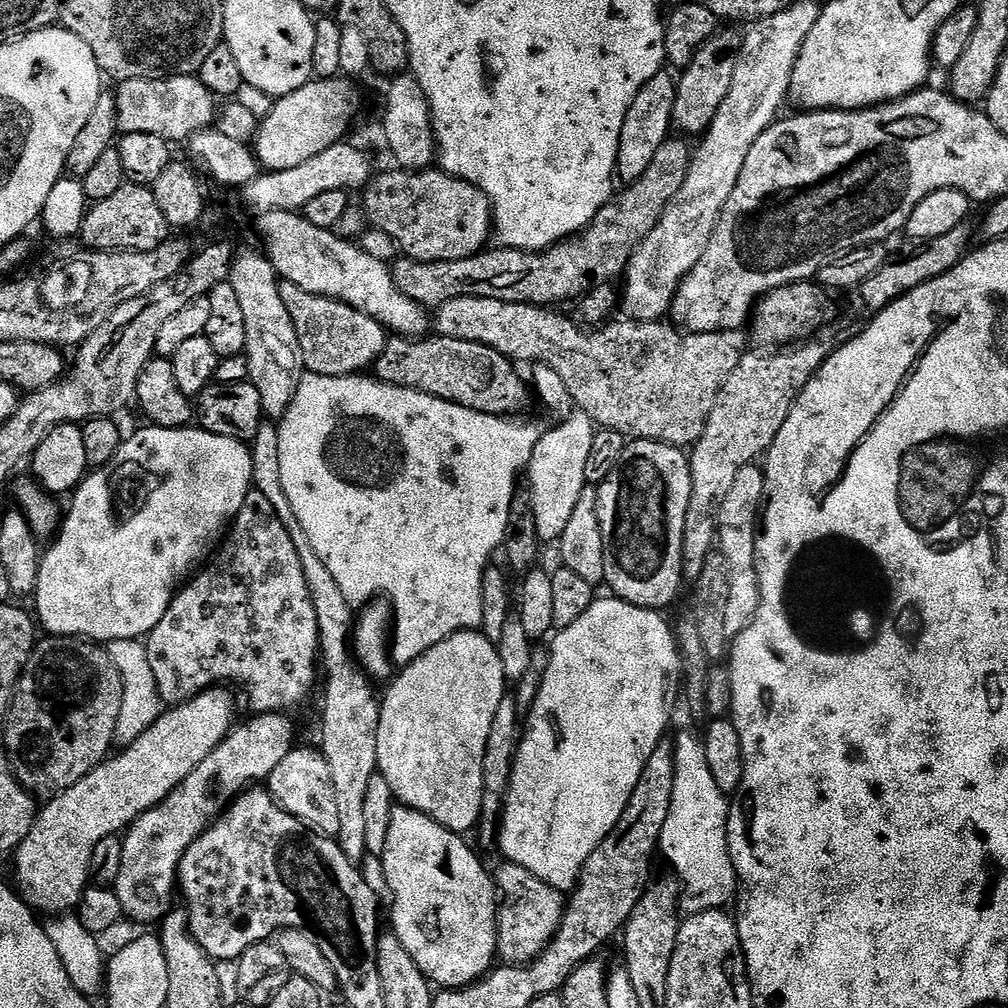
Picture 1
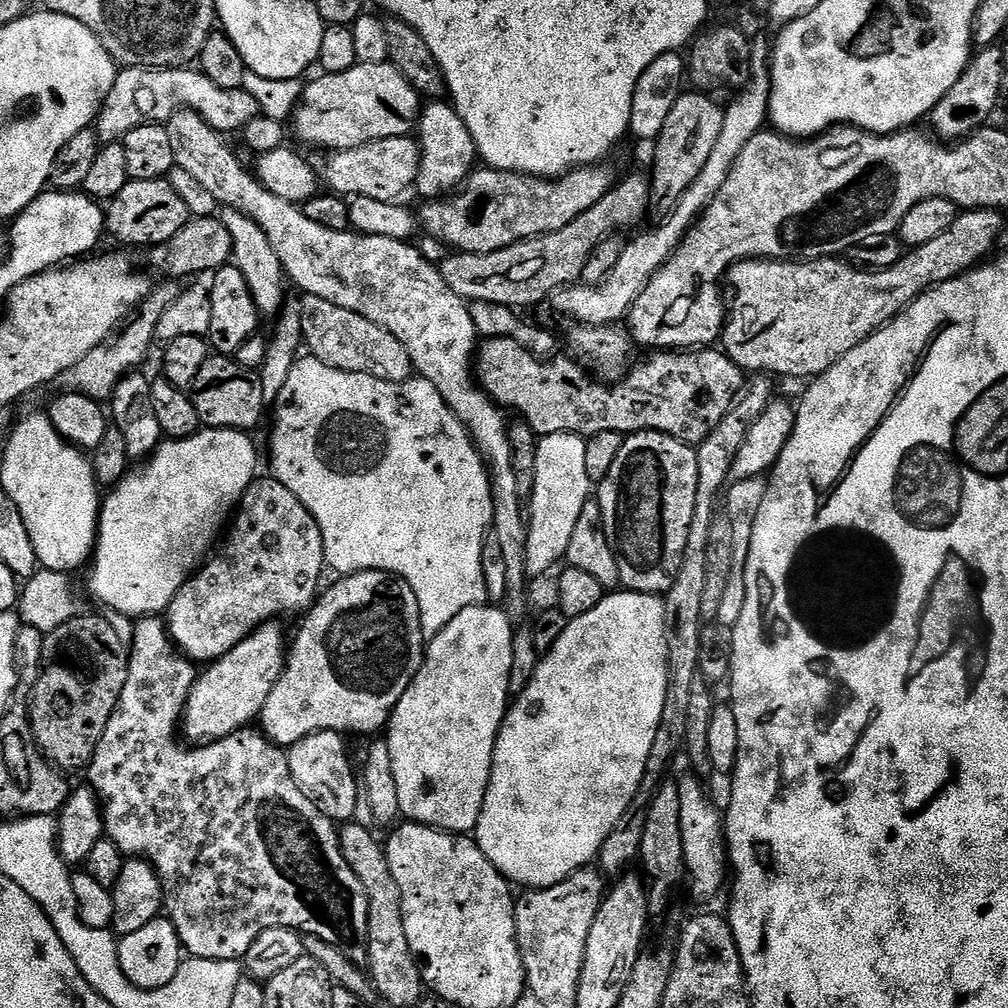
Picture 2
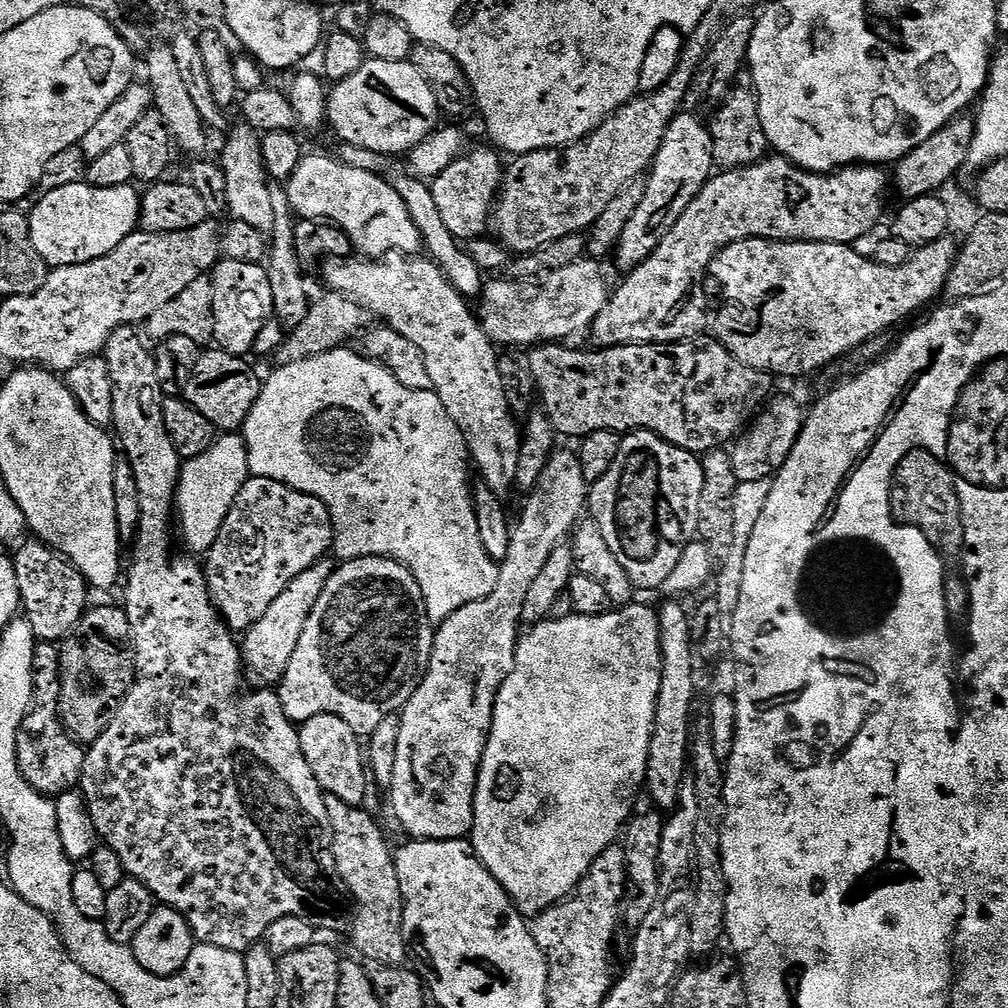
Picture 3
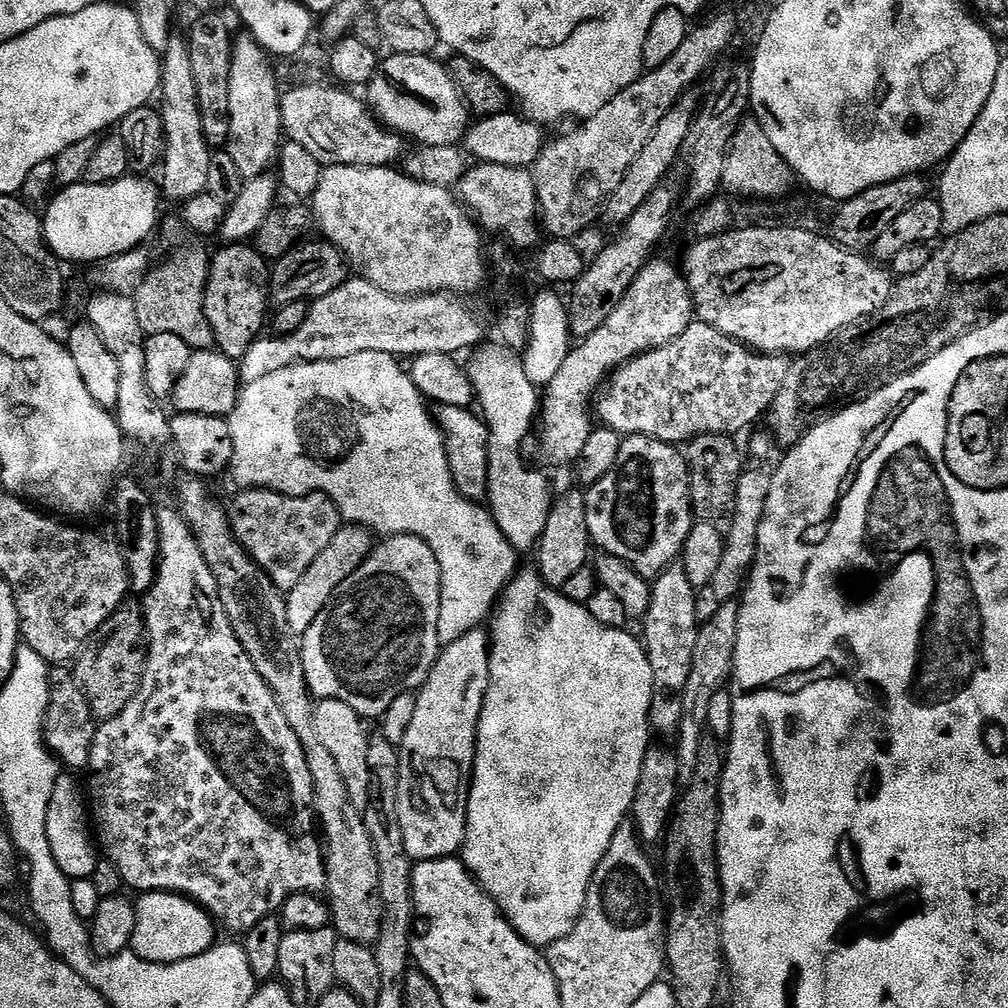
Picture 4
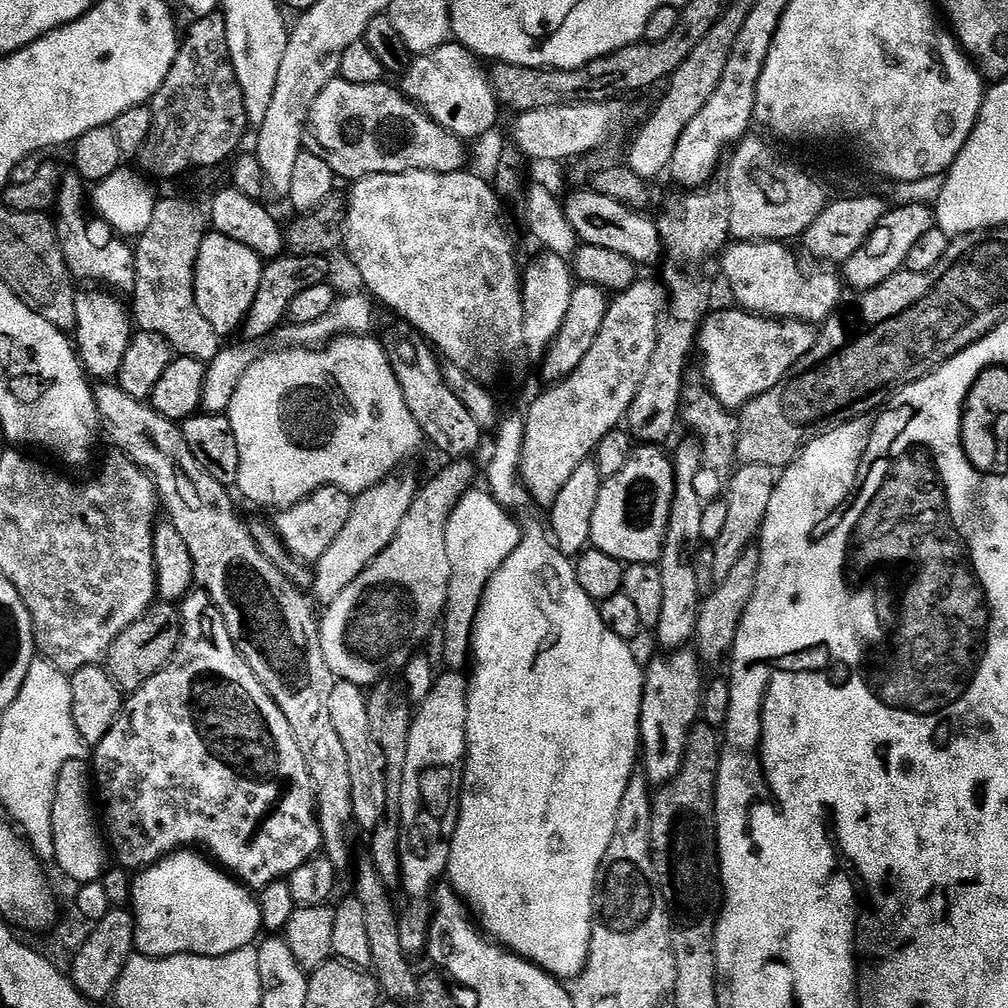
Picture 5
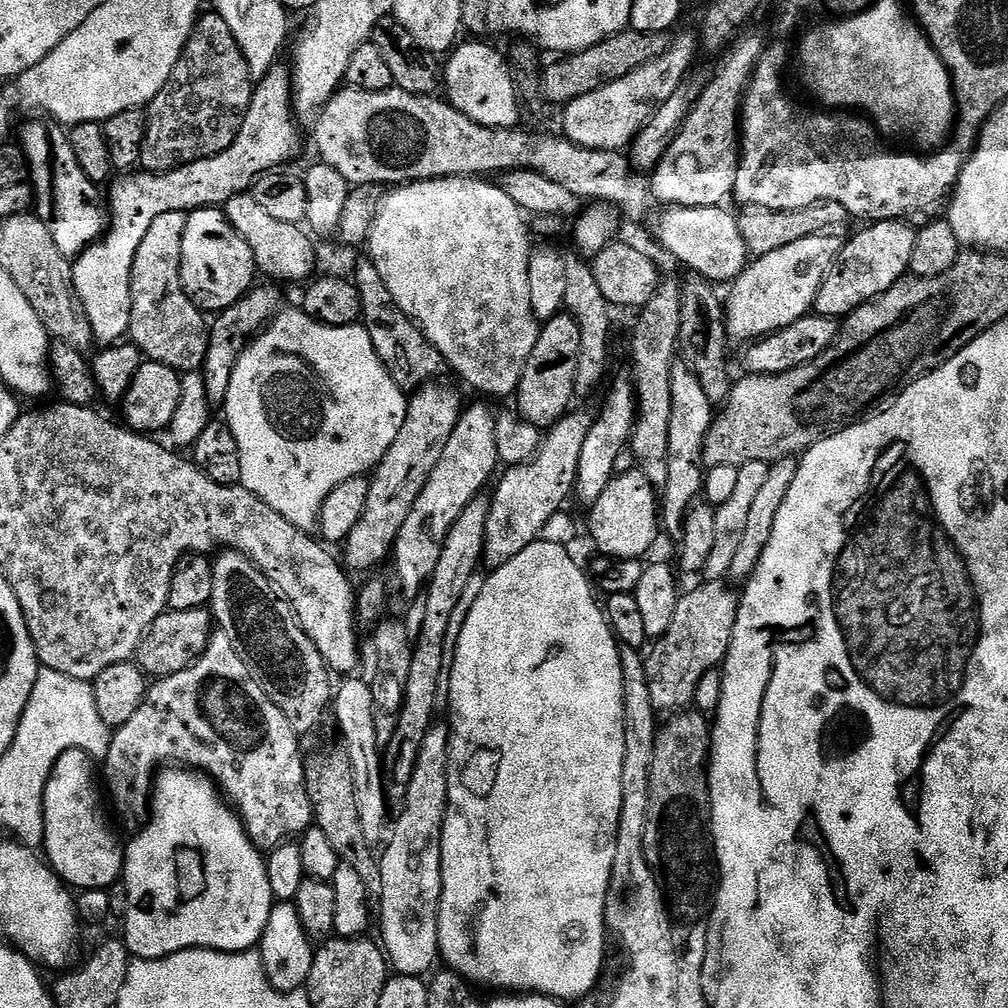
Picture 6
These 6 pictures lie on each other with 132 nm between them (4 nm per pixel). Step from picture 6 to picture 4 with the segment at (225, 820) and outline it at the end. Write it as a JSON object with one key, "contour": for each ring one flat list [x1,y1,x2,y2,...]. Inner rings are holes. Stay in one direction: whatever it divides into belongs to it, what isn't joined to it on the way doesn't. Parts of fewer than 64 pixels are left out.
{"contour":[[145,892,135,901,136,921,130,945,138,958,151,964,173,964,209,952,217,943,217,925,200,905,175,892]]}

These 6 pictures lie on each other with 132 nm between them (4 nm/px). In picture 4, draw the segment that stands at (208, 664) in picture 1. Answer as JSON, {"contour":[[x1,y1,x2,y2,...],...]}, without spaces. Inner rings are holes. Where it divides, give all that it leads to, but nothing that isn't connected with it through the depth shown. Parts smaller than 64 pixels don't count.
{"contour":[[249,488,237,491,232,508,227,509,228,521,237,542,248,551,252,561,287,593,298,586,298,578,310,570,310,565,342,527,338,506,326,494,311,492,305,496,287,496,268,488]]}

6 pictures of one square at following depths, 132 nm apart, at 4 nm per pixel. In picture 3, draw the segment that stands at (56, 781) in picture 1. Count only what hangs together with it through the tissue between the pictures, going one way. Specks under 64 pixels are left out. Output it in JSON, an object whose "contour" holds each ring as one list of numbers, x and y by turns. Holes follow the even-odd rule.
{"contour":[[96,610,85,611,59,645,59,721,67,735,84,746,91,746,110,726,134,679,134,660,125,647,125,637,116,636,112,628,104,628,108,624,104,616,107,615]]}

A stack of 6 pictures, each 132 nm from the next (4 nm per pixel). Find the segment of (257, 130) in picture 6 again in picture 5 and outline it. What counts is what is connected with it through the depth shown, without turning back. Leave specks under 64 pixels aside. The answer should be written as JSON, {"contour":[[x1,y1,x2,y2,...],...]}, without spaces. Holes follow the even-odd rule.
{"contour":[[80,290,76,293,74,347,85,373,96,382,112,382,120,375,126,346,134,335,134,320,119,295,108,290]]}

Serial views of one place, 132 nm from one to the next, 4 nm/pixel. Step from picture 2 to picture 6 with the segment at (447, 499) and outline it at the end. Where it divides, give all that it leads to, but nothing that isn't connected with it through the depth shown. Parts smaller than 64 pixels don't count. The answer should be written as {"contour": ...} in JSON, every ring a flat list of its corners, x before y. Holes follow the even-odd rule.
{"contour":[[300,306,285,307,248,345,242,358,238,358,238,366,234,366,234,378,230,378,230,390,226,394,226,402,222,406,225,416,223,419,234,434,234,438,238,438,238,450,242,458,240,484,258,498,262,498,262,502,266,502,266,506,278,510,278,514,282,514,282,518,286,518,286,522,294,522,294,526,305,530,315,529,320,519,320,511,328,495,339,484,346,482,346,478,371,473,386,454,386,450,390,450,394,438,398,438,398,430,402,430,402,422,406,422,408,401,409,397,398,386,398,382,394,382,394,378,390,378,382,358,378,358,378,354,374,350,374,342,370,342,370,334,365,330,363,323,357,322,335,328,308,316]]}

